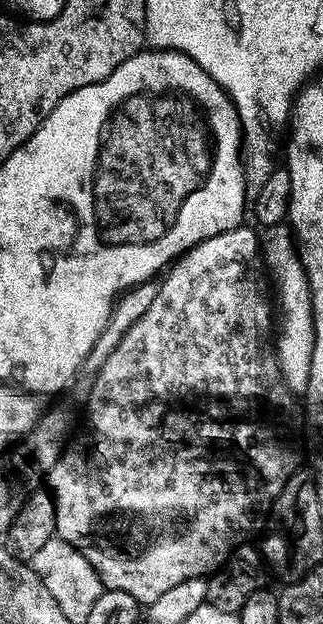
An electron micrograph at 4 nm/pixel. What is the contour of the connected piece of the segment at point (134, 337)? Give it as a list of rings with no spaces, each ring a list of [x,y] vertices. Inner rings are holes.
[[[239,225],[228,229],[224,233],[216,233],[216,237],[208,237],[208,241],[200,241],[169,268],[169,271],[171,270],[170,276],[158,283],[156,301],[152,301],[152,305],[148,305],[148,310],[144,312],[144,317],[140,317],[140,321],[136,321],[136,325],[132,325],[132,329],[128,329],[128,333],[124,333],[124,338],[120,341],[120,345],[116,345],[112,357],[108,357],[108,361],[104,361],[102,368],[93,375],[94,384],[90,386],[90,394],[85,396],[84,399],[84,403],[86,403],[86,432],[79,439],[77,436],[67,446],[66,450],[62,452],[62,455],[56,461],[56,465],[50,470],[48,476],[48,490],[50,496],[54,498],[54,504],[56,505],[57,538],[68,541],[68,545],[80,549],[80,553],[84,553],[84,557],[88,557],[92,569],[96,569],[96,573],[100,577],[103,588],[111,591],[132,593],[132,597],[136,597],[136,601],[140,605],[149,605],[156,601],[159,596],[163,596],[168,589],[175,588],[180,582],[188,581],[189,578],[203,578],[217,571],[234,554],[237,548],[243,546],[249,540],[246,538],[261,523],[263,526],[267,522],[278,495],[284,489],[284,485],[290,479],[290,476],[299,470],[300,467],[300,463],[298,463],[298,403],[294,400],[297,398],[295,392],[288,389],[288,385],[280,373],[278,353],[275,340],[272,338],[272,331],[270,335],[270,303],[272,307],[272,295],[271,292],[270,295],[266,292],[266,283],[268,287],[268,271],[264,266],[260,235],[257,235],[259,232],[253,226],[250,226],[251,228],[246,226]]]

